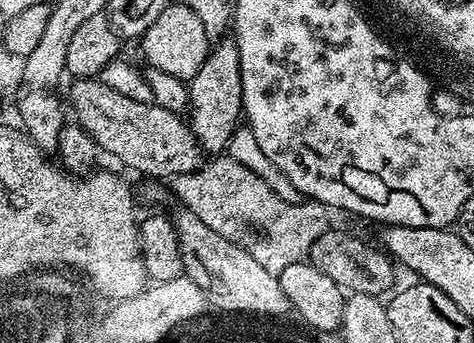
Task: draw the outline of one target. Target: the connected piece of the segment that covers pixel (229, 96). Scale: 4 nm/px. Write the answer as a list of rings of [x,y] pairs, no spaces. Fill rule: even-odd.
[[[225,37],[209,50],[202,69],[198,69],[196,76],[188,83],[188,104],[190,106],[190,116],[192,115],[190,128],[196,140],[200,142],[200,146],[212,157],[227,152],[228,142],[232,139],[232,134],[241,122],[244,110],[242,73],[240,72],[235,38]]]

